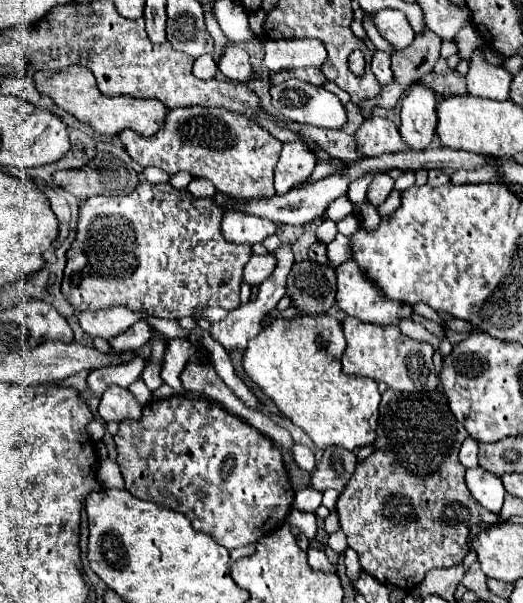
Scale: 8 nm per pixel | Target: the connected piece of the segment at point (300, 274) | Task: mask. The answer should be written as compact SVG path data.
M297 261L287 275L285 293L303 315L321 315L335 303L337 273L329 265Z

